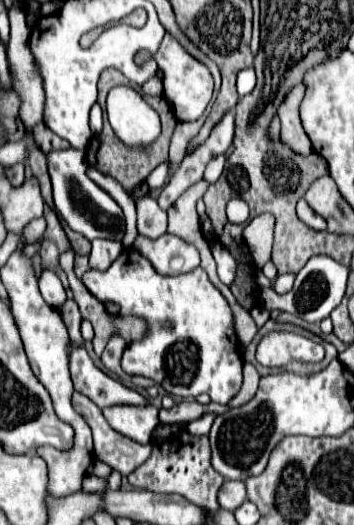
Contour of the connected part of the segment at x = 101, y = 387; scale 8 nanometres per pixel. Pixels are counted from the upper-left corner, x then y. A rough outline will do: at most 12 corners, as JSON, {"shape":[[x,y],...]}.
{"shape":[[70,343],[74,389],[100,409],[150,405],[140,393],[102,373],[86,349]]}

